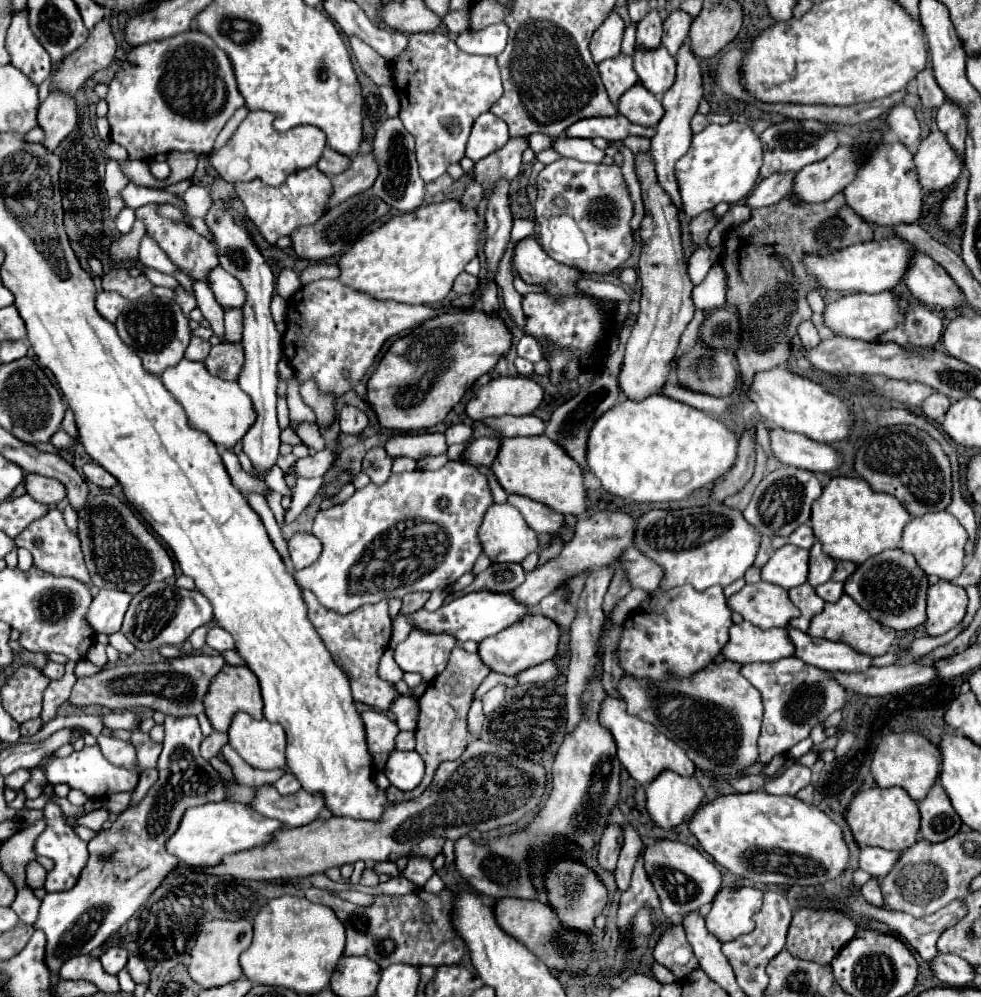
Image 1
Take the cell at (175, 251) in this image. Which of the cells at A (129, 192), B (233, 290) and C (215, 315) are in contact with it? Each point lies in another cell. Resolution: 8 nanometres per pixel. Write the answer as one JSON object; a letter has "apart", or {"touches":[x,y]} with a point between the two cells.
{"A":{"touches":[147,203]},"B":{"touches":[210,271]},"C":{"touches":[199,279]}}

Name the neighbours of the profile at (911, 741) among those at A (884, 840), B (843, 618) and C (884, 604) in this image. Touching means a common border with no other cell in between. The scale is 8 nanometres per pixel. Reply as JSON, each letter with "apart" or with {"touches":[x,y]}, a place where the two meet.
{"A":{"touches":[900,787]},"B":"apart","C":"apart"}

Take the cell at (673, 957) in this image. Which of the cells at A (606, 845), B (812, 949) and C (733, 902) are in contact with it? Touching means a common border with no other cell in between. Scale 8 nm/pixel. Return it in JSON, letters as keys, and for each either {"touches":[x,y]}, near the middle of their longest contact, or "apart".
{"A":"apart","B":"apart","C":"apart"}

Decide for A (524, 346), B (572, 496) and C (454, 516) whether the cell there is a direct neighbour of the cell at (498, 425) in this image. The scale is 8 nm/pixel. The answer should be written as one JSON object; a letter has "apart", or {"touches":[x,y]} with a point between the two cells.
{"A":"apart","B":{"touches":[522,436]},"C":"apart"}

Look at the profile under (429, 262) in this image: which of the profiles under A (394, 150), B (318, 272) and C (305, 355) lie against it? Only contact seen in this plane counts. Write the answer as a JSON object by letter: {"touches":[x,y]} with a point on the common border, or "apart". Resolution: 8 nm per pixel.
{"A":{"touches":[412,210]},"B":{"touches":[339,271]},"C":{"touches":[381,299]}}

